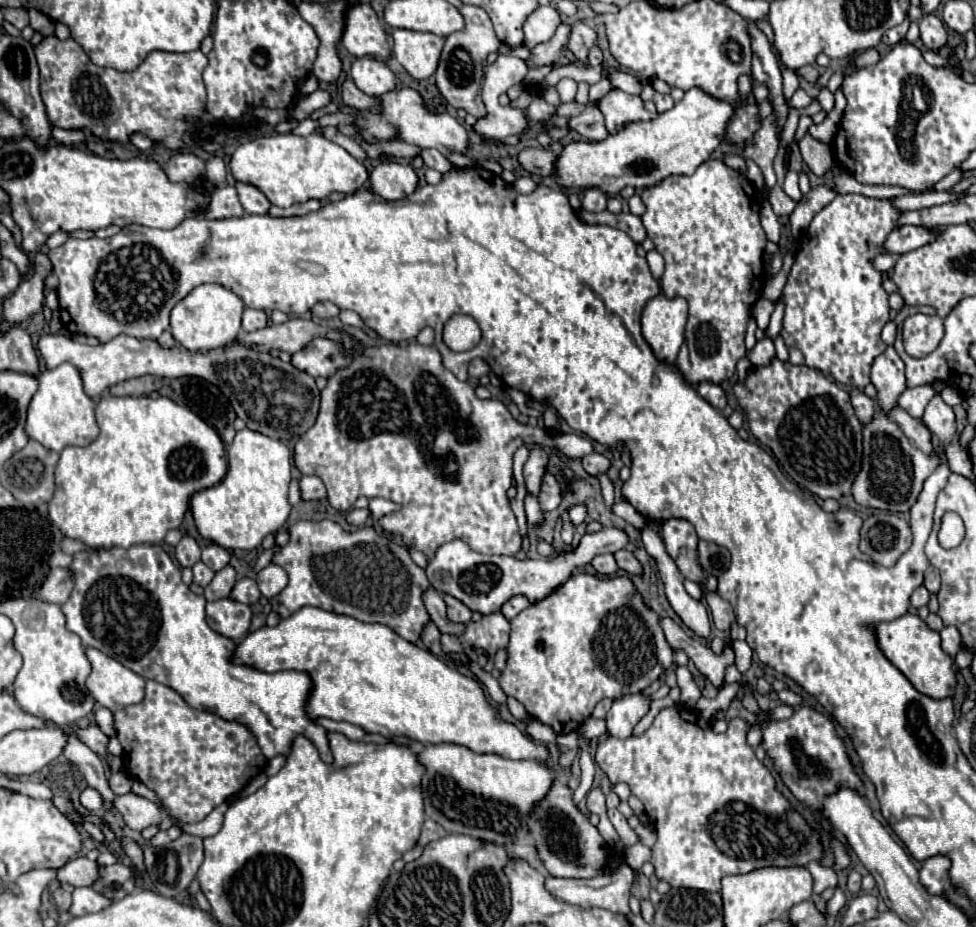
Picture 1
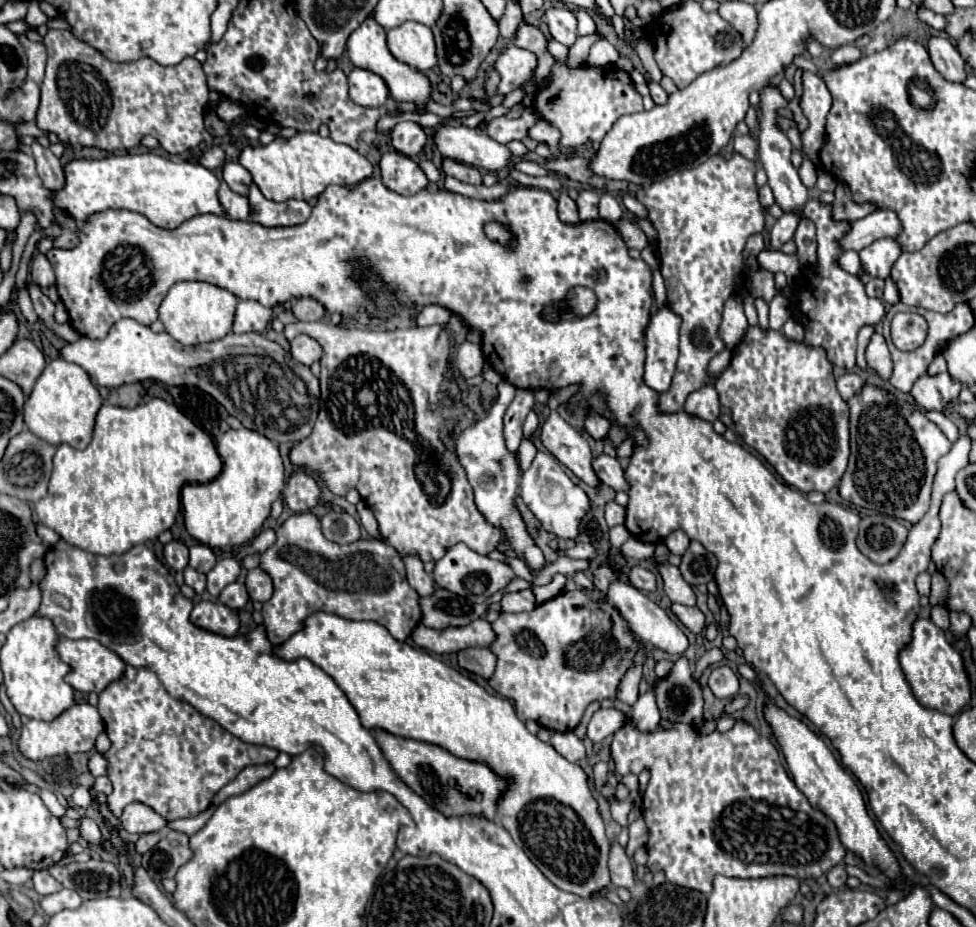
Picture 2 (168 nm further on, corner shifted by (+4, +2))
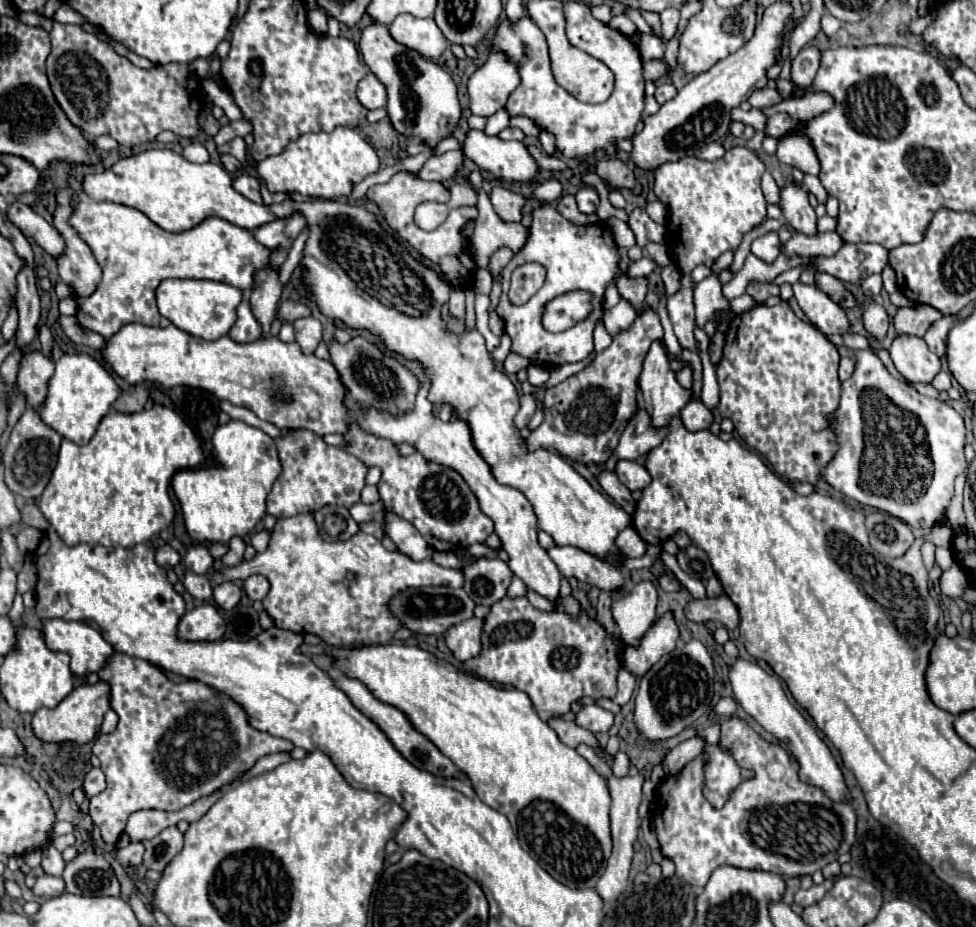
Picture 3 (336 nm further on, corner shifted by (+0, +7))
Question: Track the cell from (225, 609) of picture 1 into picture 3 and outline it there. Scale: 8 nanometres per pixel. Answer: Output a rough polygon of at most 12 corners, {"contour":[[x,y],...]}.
{"contour":[[204,602],[178,624],[184,640],[220,640],[226,618]]}

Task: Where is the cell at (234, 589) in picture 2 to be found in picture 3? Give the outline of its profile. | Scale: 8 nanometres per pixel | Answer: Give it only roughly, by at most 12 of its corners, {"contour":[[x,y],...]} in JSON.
{"contour":[[222,582],[214,590],[214,602],[232,610],[240,602],[242,588]]}

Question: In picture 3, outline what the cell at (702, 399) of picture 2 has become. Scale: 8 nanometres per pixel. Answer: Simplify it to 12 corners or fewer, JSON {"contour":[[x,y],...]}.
{"contour":[[690,400],[680,418],[688,430],[704,430],[714,422],[712,410]]}

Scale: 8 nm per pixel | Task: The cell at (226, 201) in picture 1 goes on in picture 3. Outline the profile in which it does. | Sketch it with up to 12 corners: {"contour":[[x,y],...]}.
{"contour":[[242,174],[232,186],[244,198],[262,202],[256,178]]}

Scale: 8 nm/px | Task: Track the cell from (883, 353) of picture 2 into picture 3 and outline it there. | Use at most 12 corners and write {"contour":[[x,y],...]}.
{"contour":[[878,304],[864,306],[866,332],[876,342],[886,338],[890,318]]}

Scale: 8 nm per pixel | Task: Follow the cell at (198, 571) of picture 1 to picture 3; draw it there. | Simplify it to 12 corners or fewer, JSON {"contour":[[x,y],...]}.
{"contour":[[186,572],[184,586],[198,600],[212,598],[208,576]]}

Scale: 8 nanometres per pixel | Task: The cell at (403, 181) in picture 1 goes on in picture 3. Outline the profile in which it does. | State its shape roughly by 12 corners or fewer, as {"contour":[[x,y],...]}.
{"contour":[[462,152],[432,156],[414,178],[444,182],[462,166]]}

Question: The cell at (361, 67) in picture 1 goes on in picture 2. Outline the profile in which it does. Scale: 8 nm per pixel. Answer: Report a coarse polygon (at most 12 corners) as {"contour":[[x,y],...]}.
{"contour":[[354,69],[348,75],[356,105],[386,105],[388,87],[376,73]]}

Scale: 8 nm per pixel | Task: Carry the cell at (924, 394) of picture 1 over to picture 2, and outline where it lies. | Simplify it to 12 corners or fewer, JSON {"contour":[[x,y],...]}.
{"contour":[[926,411],[952,443],[958,428],[943,412]]}

